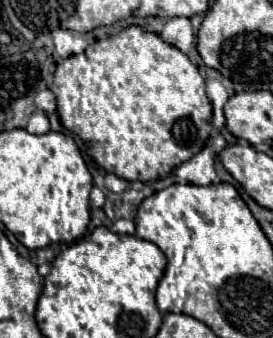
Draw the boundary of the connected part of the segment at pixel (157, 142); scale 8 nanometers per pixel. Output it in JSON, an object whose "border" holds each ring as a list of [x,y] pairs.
{"border":[[[131,25],[131,27],[125,27],[125,29],[123,29],[121,33],[117,33],[117,35],[108,37],[105,34],[102,35],[101,38],[101,29],[102,27],[98,27],[87,33],[79,33],[82,38],[85,36],[85,39],[88,39],[89,46],[85,49],[85,53],[81,53],[81,55],[71,55],[71,57],[67,57],[67,59],[62,58],[56,52],[51,35],[52,31],[36,33],[37,37],[31,42],[31,48],[28,50],[29,55],[31,55],[31,51],[33,51],[33,55],[35,55],[39,61],[43,61],[45,64],[56,64],[57,71],[56,69],[54,71],[55,81],[53,73],[53,81],[49,88],[51,91],[53,89],[53,93],[55,93],[55,97],[57,97],[57,113],[59,113],[59,117],[61,117],[61,123],[63,123],[63,127],[65,127],[67,131],[73,131],[75,135],[79,135],[79,137],[83,139],[83,143],[87,145],[87,153],[97,161],[97,165],[101,165],[107,173],[115,173],[117,177],[123,177],[123,179],[127,179],[127,181],[143,181],[143,183],[147,183],[147,181],[155,181],[157,177],[167,177],[177,165],[181,165],[183,161],[187,161],[187,159],[191,159],[195,153],[199,153],[199,151],[203,149],[209,133],[211,133],[211,117],[213,117],[213,113],[211,113],[211,101],[207,103],[207,95],[205,95],[205,79],[199,75],[199,69],[189,61],[189,57],[187,57],[185,53],[181,53],[177,47],[165,43],[157,33],[143,31],[143,27],[139,27],[139,25]]]}

